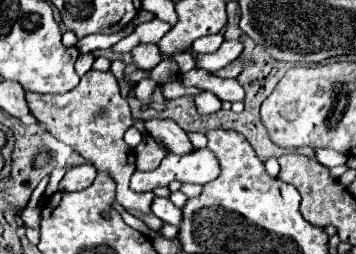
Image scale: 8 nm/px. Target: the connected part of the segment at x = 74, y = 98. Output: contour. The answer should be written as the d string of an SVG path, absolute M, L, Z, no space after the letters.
M88 70L80 78L80 84L74 90L66 94L28 92L26 102L30 112L36 116L36 120L42 122L54 138L72 146L72 150L76 150L98 172L110 174L110 178L116 182L116 202L124 210L138 210L142 214L152 214L150 204L154 200L154 194L150 192L136 194L128 186L130 176L136 170L136 162L134 162L134 152L124 144L122 136L132 126L132 116L126 98L120 96L120 88L112 72Z

